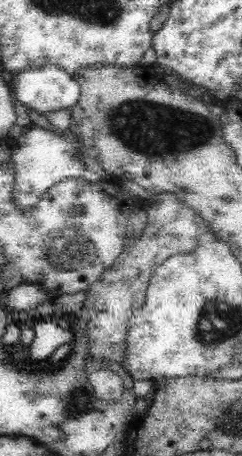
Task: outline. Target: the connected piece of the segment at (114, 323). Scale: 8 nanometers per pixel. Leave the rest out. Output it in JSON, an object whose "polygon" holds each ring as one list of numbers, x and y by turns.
{"polygon":[[170,192,151,195,146,202,147,206,144,208,147,216,146,228,138,237,126,240,122,254,114,261,110,270,106,270,99,281,93,282,87,288,85,305,89,314,88,344,93,359,124,363,130,314,144,306,148,281,158,266,164,264,171,256,191,253,199,243,199,237,205,233,213,233,214,236,220,237,207,226,198,213,186,207]]}

